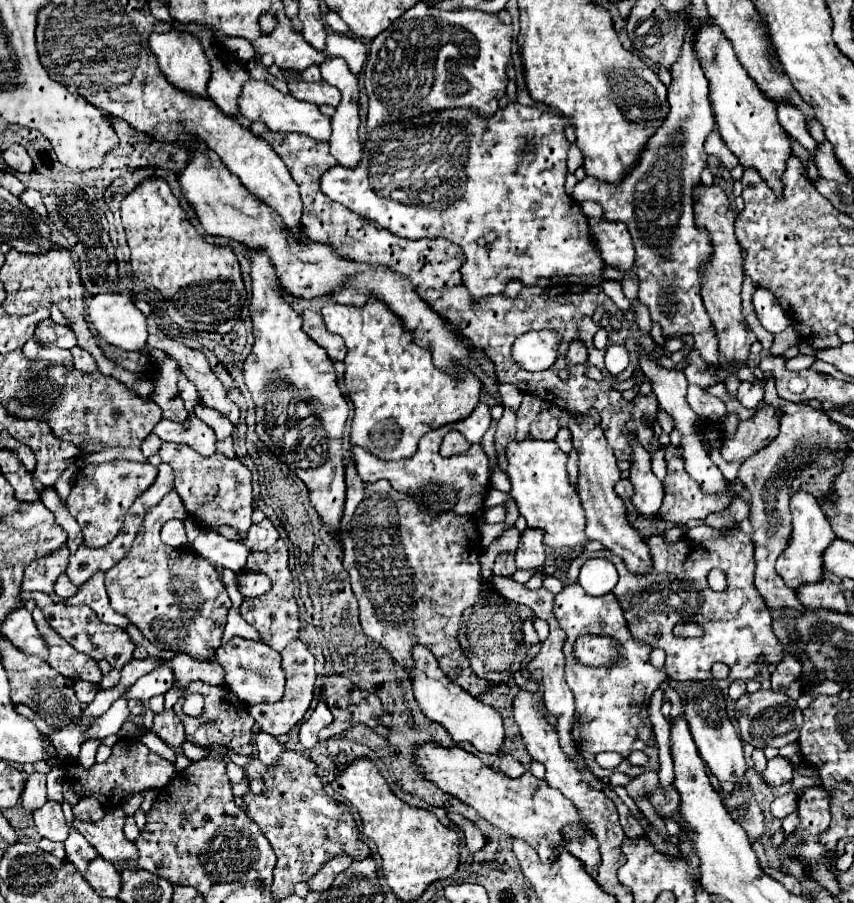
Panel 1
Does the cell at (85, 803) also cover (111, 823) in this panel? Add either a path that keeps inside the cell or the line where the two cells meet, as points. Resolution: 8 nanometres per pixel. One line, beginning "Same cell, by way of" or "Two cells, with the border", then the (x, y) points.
Two cells, with the border (74, 817), (79, 818), (81, 821), (84, 822), (98, 821), (104, 817), (105, 809)

